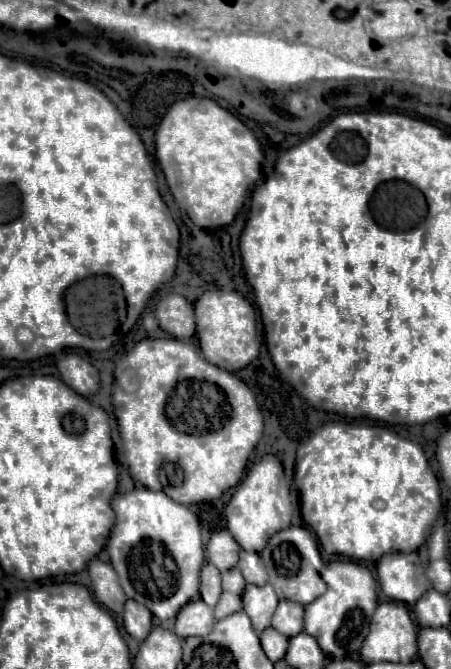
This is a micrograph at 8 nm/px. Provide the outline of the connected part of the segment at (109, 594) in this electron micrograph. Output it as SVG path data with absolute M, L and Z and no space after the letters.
M94 558L88 564L88 574L90 574L90 580L92 580L92 590L94 590L96 600L104 608L122 614L126 596L124 596L120 584L118 584L118 576L116 576L112 564Z

